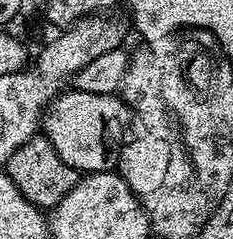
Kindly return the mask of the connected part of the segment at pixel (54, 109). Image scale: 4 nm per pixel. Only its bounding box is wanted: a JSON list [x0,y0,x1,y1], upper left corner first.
[40,90,132,174]

